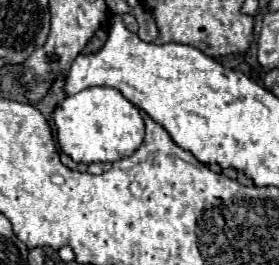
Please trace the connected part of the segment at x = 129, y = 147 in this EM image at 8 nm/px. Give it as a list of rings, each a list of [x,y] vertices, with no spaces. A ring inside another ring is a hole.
[[[108,86],[84,88],[76,96],[64,98],[54,112],[54,122],[56,122],[56,140],[62,152],[72,156],[74,162],[84,162],[84,164],[116,162],[116,160],[132,156],[144,140],[144,112],[138,106],[134,106],[128,98],[124,98],[120,90],[108,88]]]

